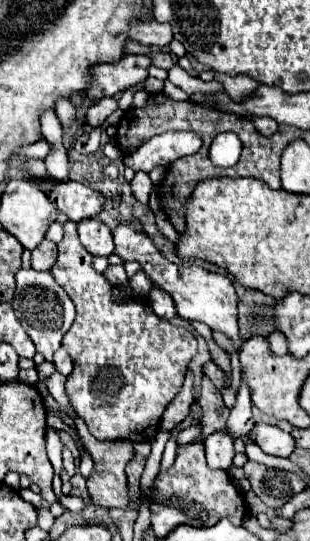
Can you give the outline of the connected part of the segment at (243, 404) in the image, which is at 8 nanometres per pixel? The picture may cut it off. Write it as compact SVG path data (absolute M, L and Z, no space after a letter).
M241 384L239 388L239 396L237 396L237 404L229 414L227 420L227 430L233 436L247 436L253 428L253 416L251 416L251 396L245 384Z

